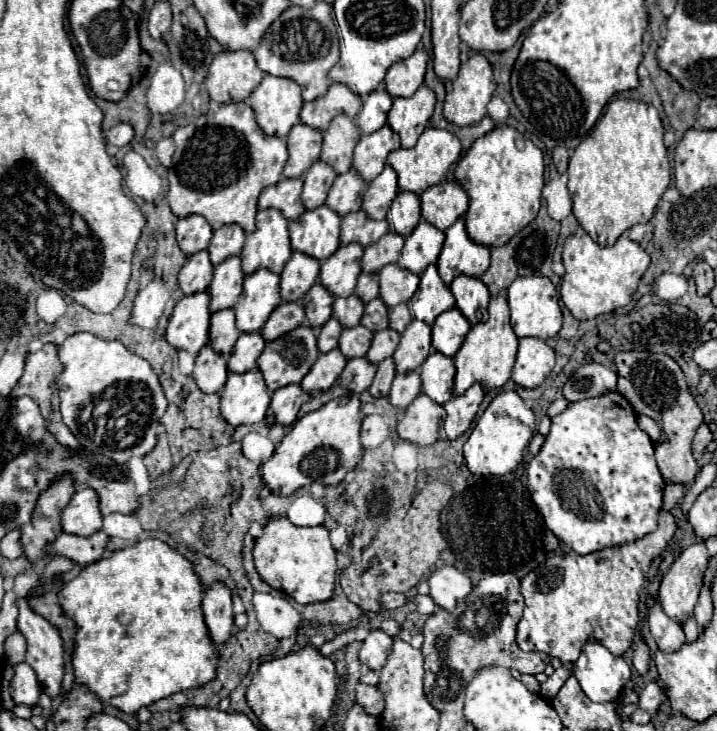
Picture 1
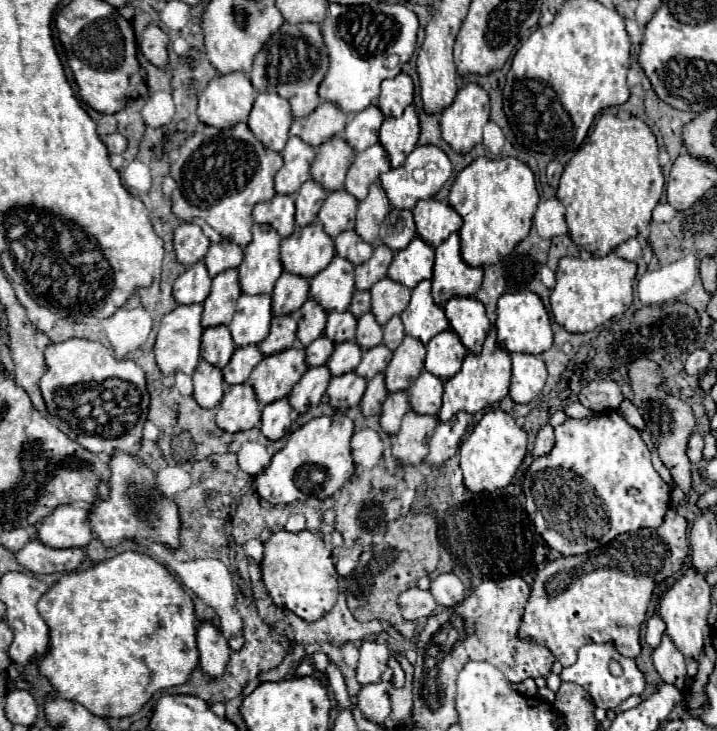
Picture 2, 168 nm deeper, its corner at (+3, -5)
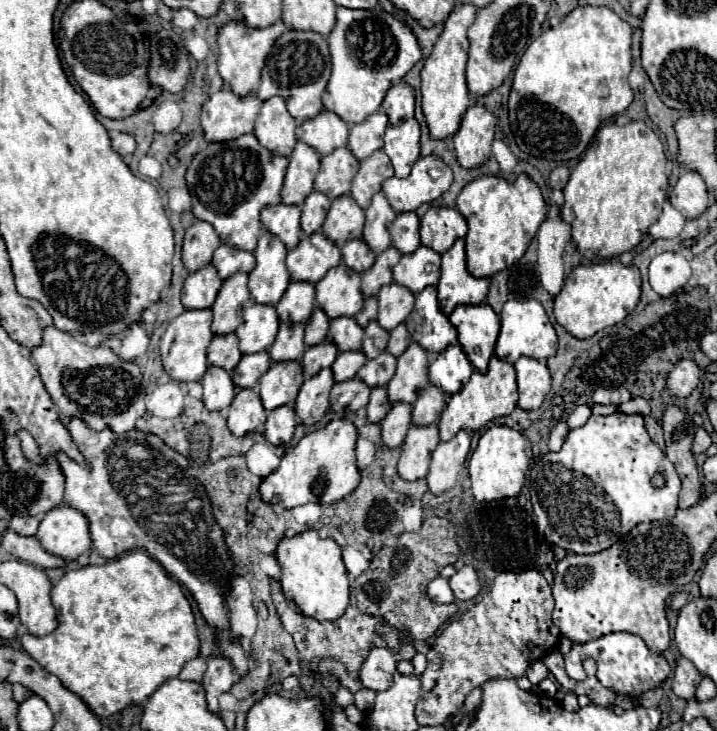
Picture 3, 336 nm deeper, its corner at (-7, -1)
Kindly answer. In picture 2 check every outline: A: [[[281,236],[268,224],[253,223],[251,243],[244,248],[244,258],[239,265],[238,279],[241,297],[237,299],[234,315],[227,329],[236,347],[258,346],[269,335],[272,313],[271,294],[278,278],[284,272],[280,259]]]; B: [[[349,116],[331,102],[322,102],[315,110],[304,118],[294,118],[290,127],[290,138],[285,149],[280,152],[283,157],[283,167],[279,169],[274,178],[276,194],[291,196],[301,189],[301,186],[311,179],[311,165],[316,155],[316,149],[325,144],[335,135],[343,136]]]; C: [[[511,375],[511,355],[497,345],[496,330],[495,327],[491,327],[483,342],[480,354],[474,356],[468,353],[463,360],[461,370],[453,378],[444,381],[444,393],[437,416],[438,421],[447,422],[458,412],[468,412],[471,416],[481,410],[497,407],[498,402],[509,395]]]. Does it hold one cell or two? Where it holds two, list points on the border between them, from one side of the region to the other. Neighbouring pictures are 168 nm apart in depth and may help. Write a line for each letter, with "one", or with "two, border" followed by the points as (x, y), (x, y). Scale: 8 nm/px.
A: two, border (242, 293), (251, 295), (268, 293), (270, 295)
B: two, border (290, 135), (297, 135), (315, 149)
C: one

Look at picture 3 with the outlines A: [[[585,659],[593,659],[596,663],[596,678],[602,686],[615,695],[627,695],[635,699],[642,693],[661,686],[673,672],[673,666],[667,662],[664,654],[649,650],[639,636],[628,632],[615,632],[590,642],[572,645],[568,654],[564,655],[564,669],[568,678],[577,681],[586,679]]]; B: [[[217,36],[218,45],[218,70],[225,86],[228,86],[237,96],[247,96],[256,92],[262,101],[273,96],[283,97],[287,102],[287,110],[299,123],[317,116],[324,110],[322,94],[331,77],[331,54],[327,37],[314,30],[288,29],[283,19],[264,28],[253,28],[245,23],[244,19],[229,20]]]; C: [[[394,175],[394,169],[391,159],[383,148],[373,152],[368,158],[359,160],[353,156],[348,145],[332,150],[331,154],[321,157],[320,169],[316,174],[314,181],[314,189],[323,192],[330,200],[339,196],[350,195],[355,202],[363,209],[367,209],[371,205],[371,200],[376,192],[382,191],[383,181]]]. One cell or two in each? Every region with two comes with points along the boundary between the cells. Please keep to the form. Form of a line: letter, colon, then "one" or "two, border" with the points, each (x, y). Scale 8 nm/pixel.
A: one
B: two, border (287, 28), (274, 42), (265, 58), (256, 91)
C: two, border (360, 161), (356, 174), (351, 180), (350, 194)

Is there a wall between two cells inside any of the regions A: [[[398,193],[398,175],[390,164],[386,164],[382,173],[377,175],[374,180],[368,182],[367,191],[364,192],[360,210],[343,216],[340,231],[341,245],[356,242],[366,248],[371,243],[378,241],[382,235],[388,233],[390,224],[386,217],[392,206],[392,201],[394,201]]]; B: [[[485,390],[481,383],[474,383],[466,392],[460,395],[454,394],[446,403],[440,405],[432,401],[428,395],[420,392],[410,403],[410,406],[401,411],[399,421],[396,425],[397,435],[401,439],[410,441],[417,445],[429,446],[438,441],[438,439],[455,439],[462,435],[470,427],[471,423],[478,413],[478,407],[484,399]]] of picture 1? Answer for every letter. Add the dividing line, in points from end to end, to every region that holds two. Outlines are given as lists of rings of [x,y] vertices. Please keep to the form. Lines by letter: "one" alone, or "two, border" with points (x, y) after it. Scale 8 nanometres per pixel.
A: two, border (360, 208), (372, 218), (385, 219)
B: two, border (443, 405), (446, 415), (440, 425), (439, 434), (441, 437)

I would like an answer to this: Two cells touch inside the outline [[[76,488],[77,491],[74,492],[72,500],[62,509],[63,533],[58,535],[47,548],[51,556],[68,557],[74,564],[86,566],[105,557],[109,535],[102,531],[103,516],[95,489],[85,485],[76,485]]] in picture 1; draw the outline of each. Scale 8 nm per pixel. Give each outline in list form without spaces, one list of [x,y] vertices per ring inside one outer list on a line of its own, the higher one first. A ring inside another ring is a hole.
[[[76,485],[72,500],[62,509],[62,529],[65,533],[89,537],[102,530],[103,516],[95,489]]]
[[[102,530],[89,537],[63,532],[47,548],[51,556],[68,557],[74,564],[86,566],[105,557],[108,540]]]

